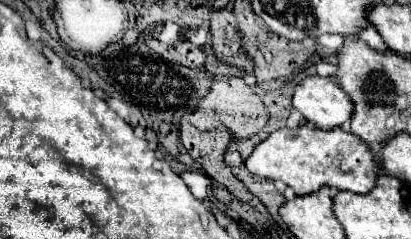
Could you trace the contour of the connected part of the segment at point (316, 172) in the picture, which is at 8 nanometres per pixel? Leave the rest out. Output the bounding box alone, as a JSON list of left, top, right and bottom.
[245,125,383,195]

